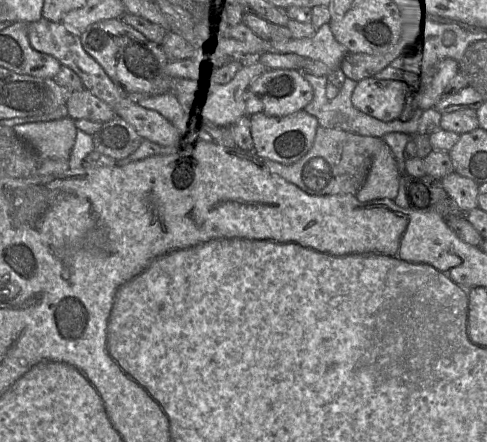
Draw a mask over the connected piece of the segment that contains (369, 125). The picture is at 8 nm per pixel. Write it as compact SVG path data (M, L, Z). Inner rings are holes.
M308 73L303 74L304 78L309 82L311 87L313 88L313 99L304 108L304 111L317 119L319 127L340 129L361 136L369 136L375 138L382 138L385 134L391 132L404 133L406 135L413 136L418 133L420 122L424 118L426 111L430 110L421 108L413 117L405 121L395 119L392 121L383 122L358 111L352 105L351 95L354 88L356 87L356 81L346 78L343 85L339 88L337 96L332 100L329 100L327 99L325 94L326 84L328 82L327 77L314 76Z

